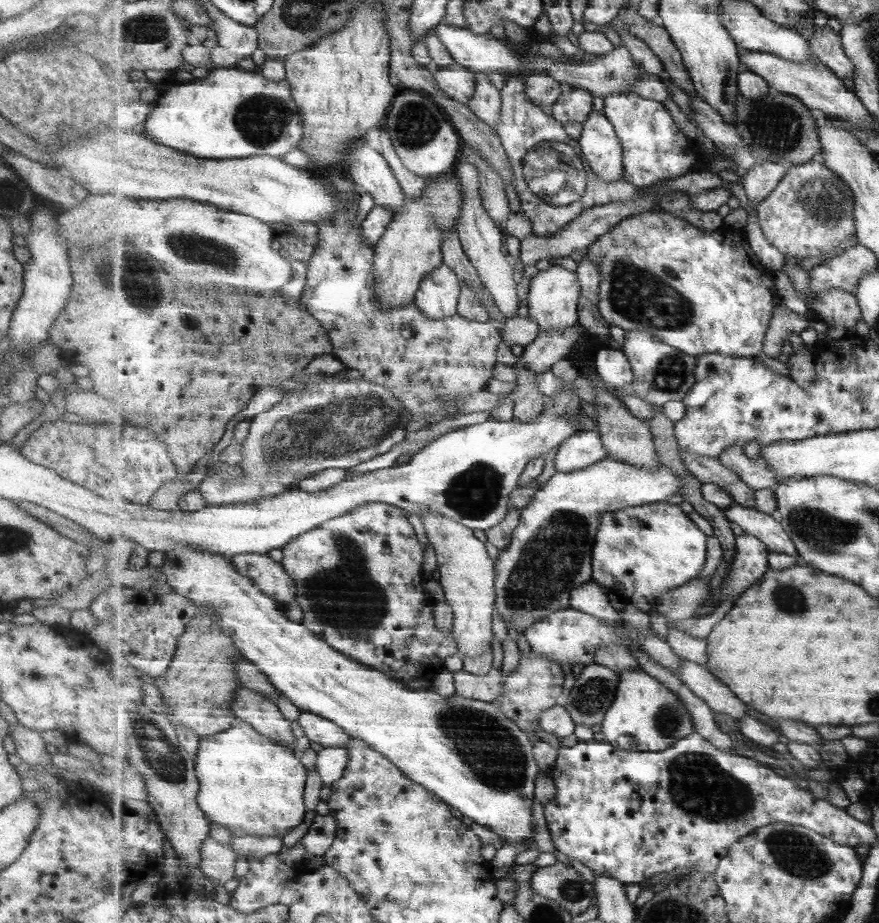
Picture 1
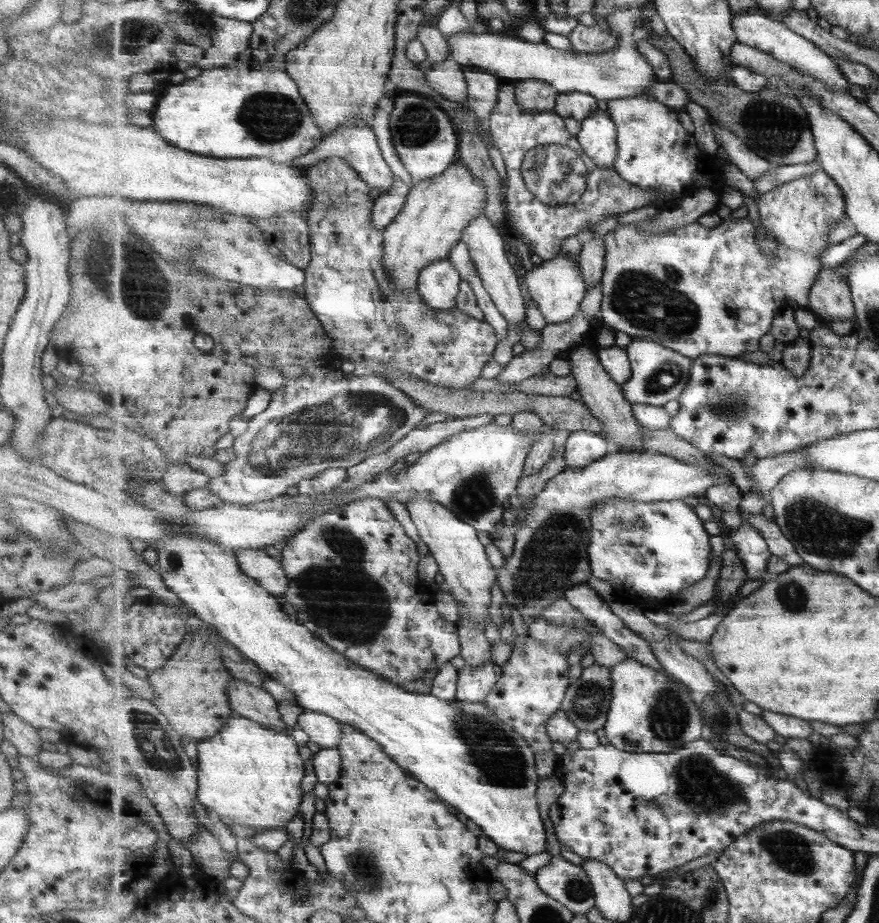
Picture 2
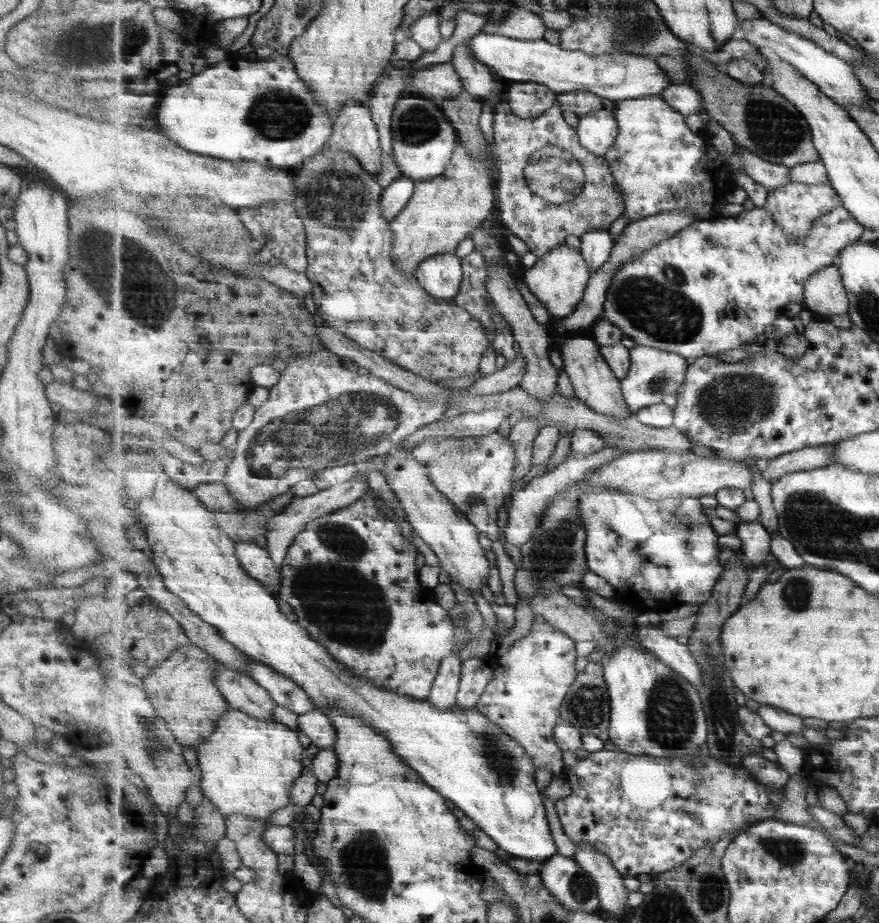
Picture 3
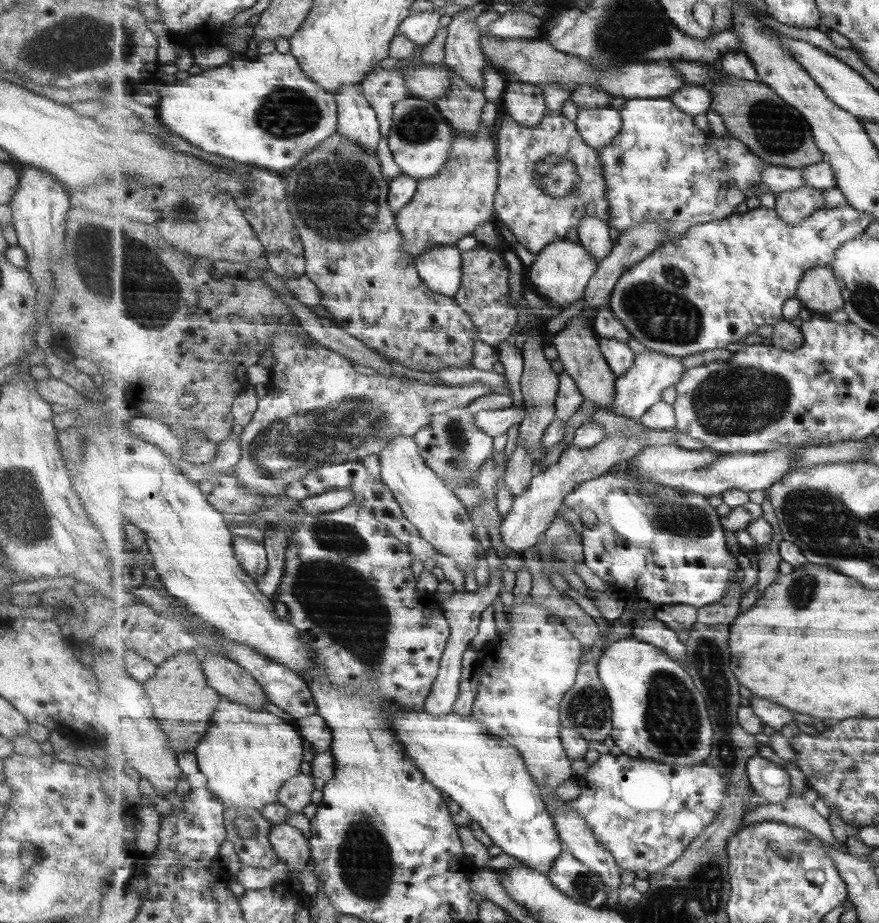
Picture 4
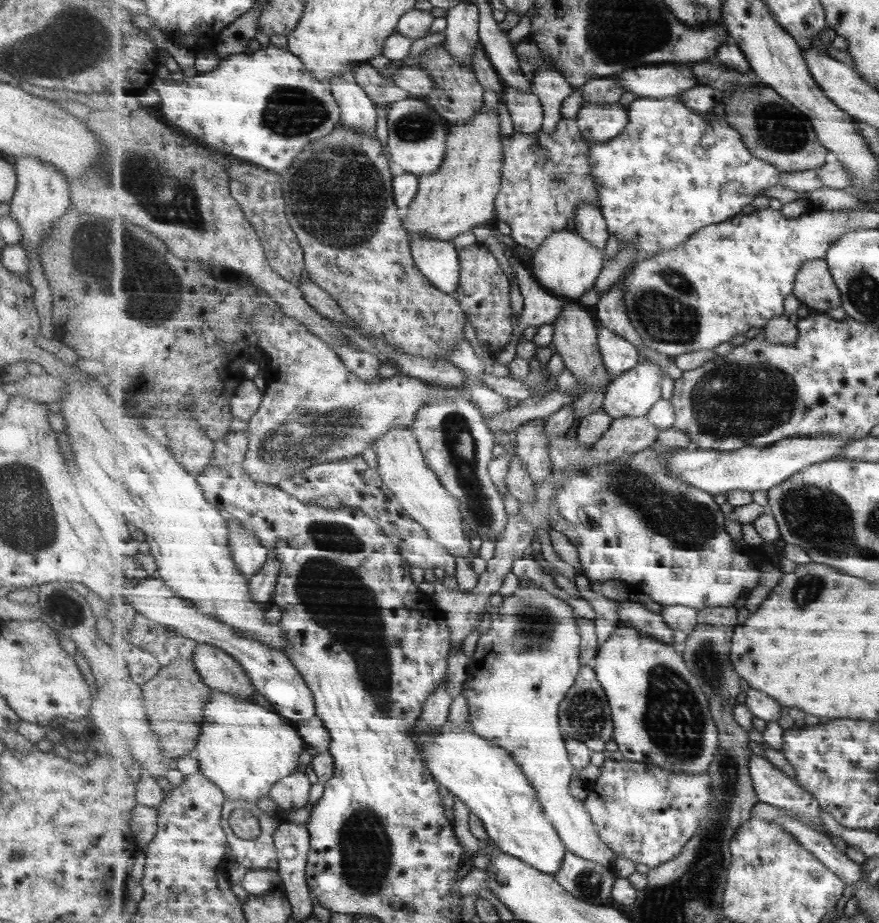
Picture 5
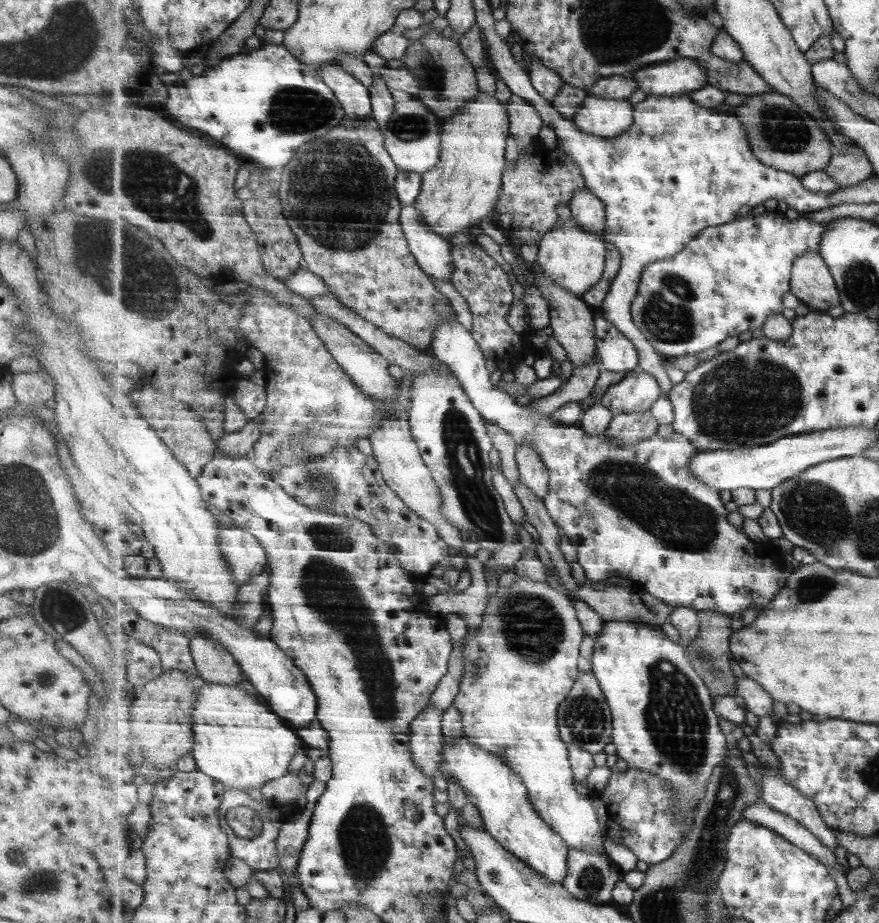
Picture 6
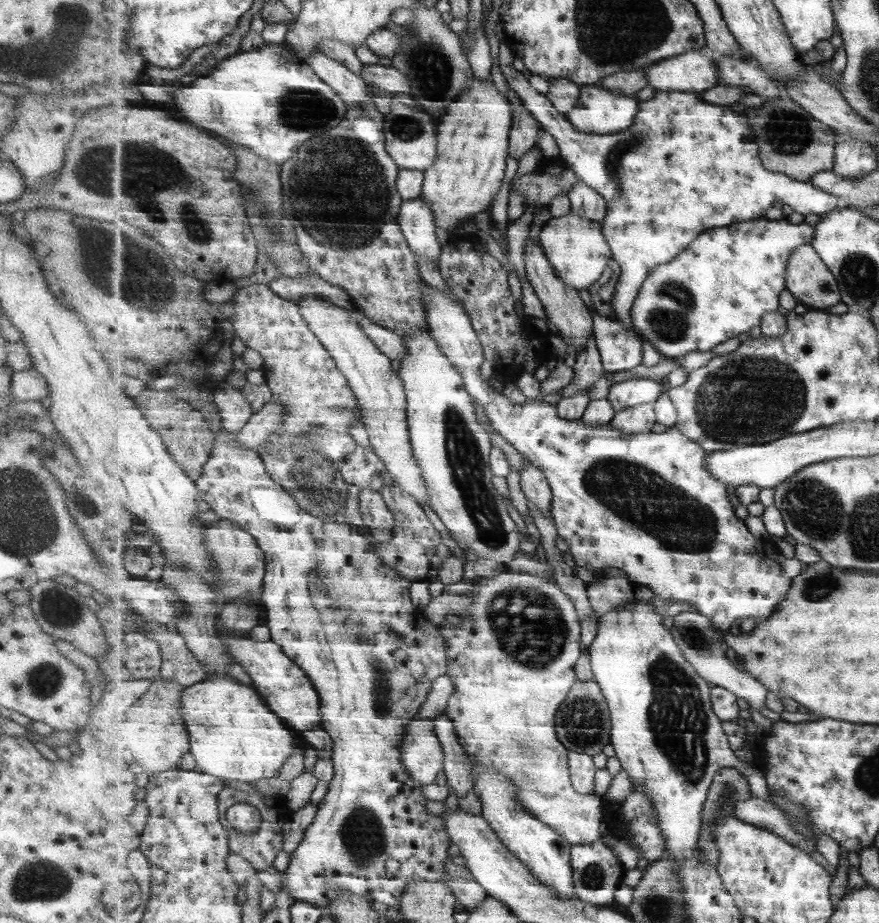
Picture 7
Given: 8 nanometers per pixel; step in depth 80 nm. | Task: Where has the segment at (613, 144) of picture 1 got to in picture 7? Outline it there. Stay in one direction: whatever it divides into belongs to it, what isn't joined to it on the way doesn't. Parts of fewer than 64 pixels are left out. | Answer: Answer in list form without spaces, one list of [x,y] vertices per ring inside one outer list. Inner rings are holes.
[[[598,85],[581,86],[581,98],[577,108],[566,114],[569,122],[585,134],[603,135],[617,134],[626,131],[634,125],[637,113],[640,112],[640,102],[635,95],[617,94],[608,87]]]

